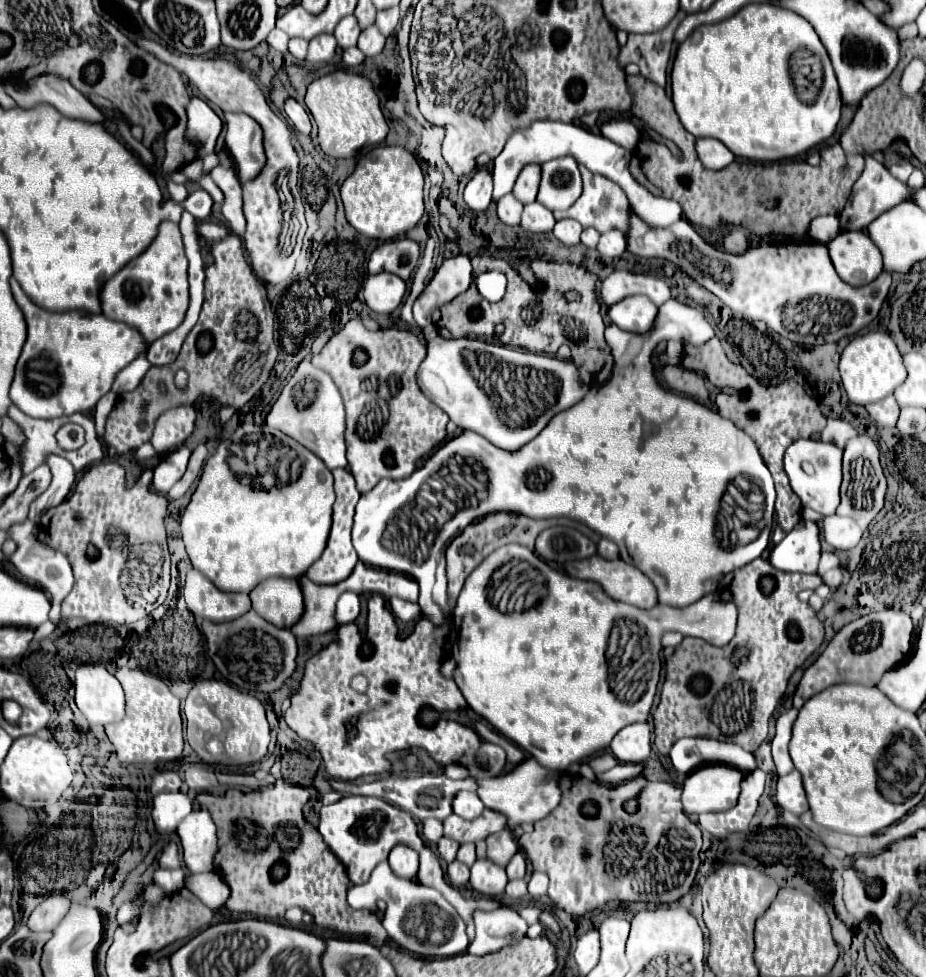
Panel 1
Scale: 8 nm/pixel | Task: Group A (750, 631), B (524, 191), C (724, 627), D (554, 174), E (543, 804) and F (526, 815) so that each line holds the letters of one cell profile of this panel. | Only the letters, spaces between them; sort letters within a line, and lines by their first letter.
A
B
C
D
E F

